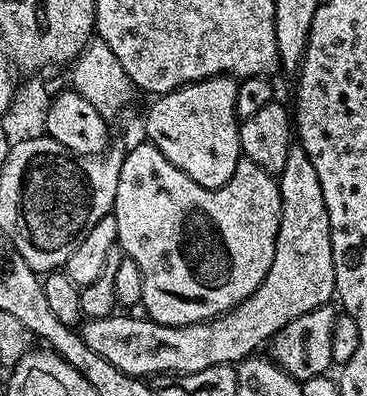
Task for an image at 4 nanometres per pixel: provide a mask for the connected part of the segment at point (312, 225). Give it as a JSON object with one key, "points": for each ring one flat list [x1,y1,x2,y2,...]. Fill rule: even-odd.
{"points":[[298,143,292,144,277,180,281,195,281,219,273,263,253,295,220,317,192,325,162,325,143,315,93,317,82,322,84,343,92,351,97,351,101,359,113,363,117,371,125,371,130,377,155,379,160,375,201,372,209,367,234,366,244,361,262,350,259,348,262,345,264,348,273,334,285,327,285,323,293,323,297,315,305,315,328,304,336,296,329,211,325,211,317,170]]}

